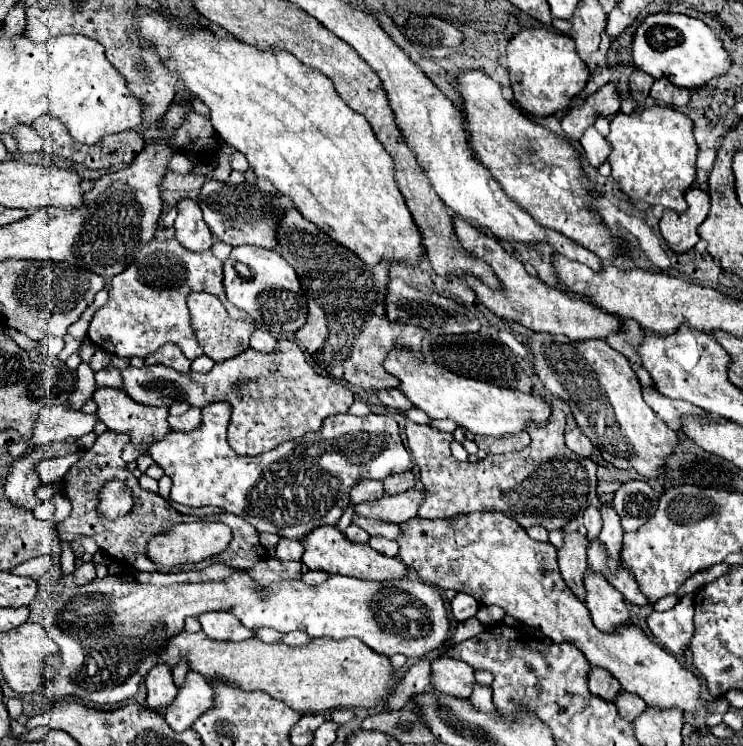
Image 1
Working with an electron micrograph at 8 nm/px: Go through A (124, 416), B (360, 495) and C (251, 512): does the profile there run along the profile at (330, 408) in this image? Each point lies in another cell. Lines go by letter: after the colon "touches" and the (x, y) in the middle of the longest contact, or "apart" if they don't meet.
A: touches (140, 402)
B: apart
C: touches (288, 440)

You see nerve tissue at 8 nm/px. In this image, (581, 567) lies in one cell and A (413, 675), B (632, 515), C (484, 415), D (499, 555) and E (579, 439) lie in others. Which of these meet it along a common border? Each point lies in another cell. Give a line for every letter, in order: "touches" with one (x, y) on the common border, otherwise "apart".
A: apart
B: apart
C: apart
D: touches (565, 581)
E: apart

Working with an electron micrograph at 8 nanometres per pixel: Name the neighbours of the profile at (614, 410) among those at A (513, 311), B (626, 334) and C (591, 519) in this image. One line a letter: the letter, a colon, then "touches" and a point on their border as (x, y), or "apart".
A: touches (569, 338)
B: touches (621, 353)
C: apart

